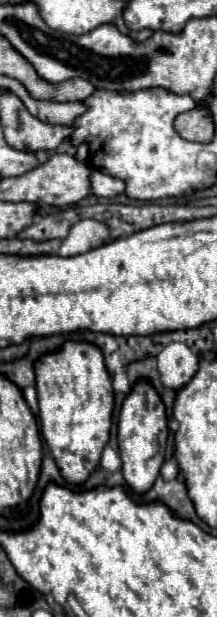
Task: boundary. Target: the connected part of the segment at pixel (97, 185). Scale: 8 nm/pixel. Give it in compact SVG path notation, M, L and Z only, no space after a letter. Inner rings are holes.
M94 170L90 180L92 180L92 194L96 194L96 196L112 198L112 196L118 196L118 194L124 192L124 182L122 180L112 178L112 176L108 176L100 170Z

